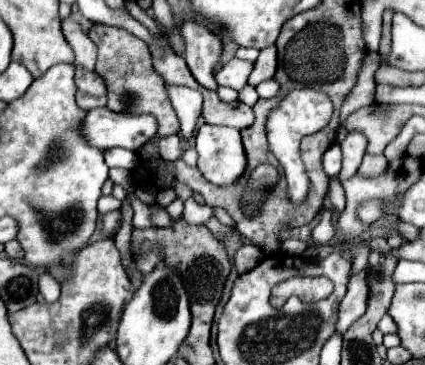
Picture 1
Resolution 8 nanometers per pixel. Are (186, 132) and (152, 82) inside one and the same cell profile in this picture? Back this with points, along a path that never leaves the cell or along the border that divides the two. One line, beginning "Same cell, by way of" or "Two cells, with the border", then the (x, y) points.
Two cells, with the border (167, 85), (166, 89), (172, 107), (176, 112), (178, 121), (180, 122), (179, 134)

